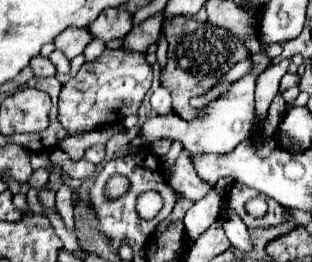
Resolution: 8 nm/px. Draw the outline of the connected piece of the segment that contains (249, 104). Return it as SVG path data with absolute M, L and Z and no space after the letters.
M265 50L251 54L251 72L241 76L237 82L233 82L223 94L219 94L217 100L213 100L207 110L193 120L183 120L179 116L165 114L165 116L153 116L149 118L141 130L137 132L141 138L145 138L147 144L157 142L159 138L177 138L183 142L185 148L189 148L191 154L227 154L231 152L241 140L249 136L249 130L253 126L253 110L255 110L255 100L253 100L253 90L255 90L255 80L257 76L269 68L271 58L267 56Z

